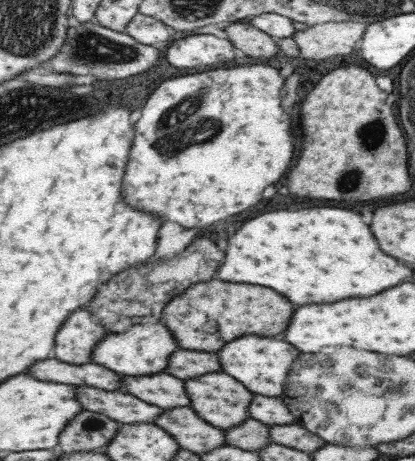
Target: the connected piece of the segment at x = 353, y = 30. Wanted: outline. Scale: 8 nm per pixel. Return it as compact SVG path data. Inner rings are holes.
M361 21L322 22L302 31L294 31L291 39L299 48L299 56L308 62L328 60L354 52L354 42L360 40L366 24Z

